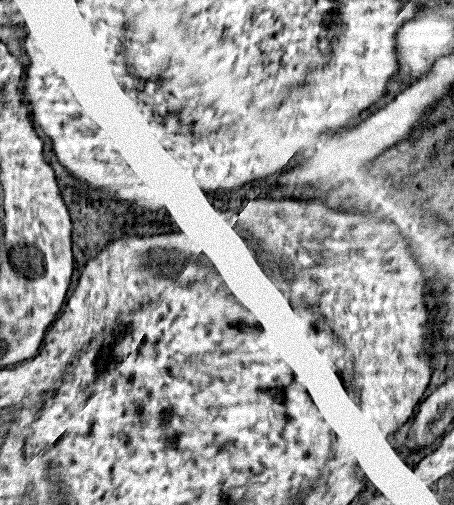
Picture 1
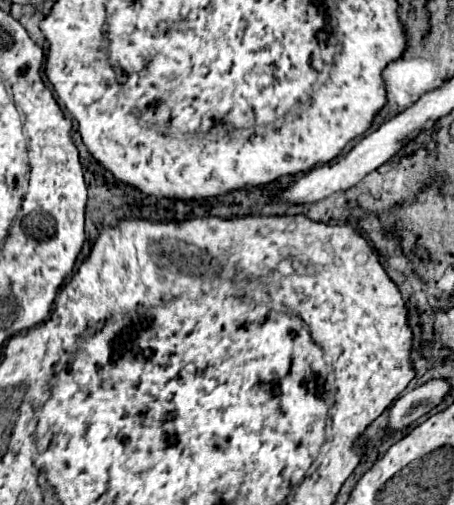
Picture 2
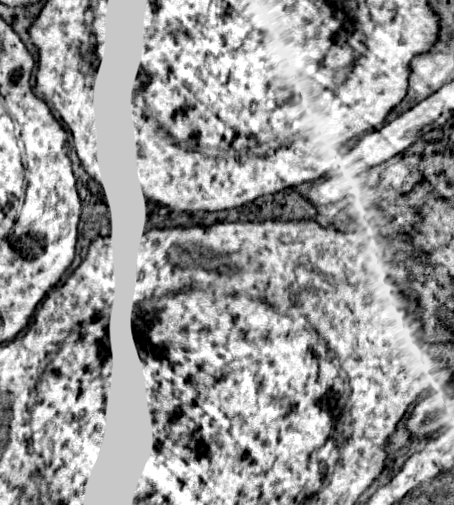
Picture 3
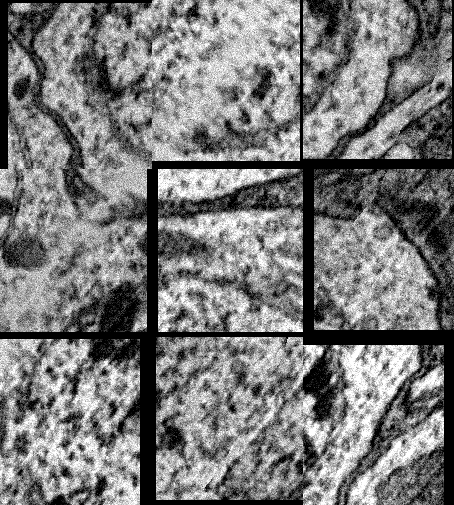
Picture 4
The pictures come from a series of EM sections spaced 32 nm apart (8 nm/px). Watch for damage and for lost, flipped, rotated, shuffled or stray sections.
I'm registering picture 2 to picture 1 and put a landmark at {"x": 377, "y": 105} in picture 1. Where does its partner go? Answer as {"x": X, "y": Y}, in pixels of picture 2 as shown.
{"x": 362, "y": 135}

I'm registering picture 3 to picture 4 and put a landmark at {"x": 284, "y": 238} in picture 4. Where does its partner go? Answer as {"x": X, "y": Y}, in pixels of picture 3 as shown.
{"x": 301, "y": 249}

